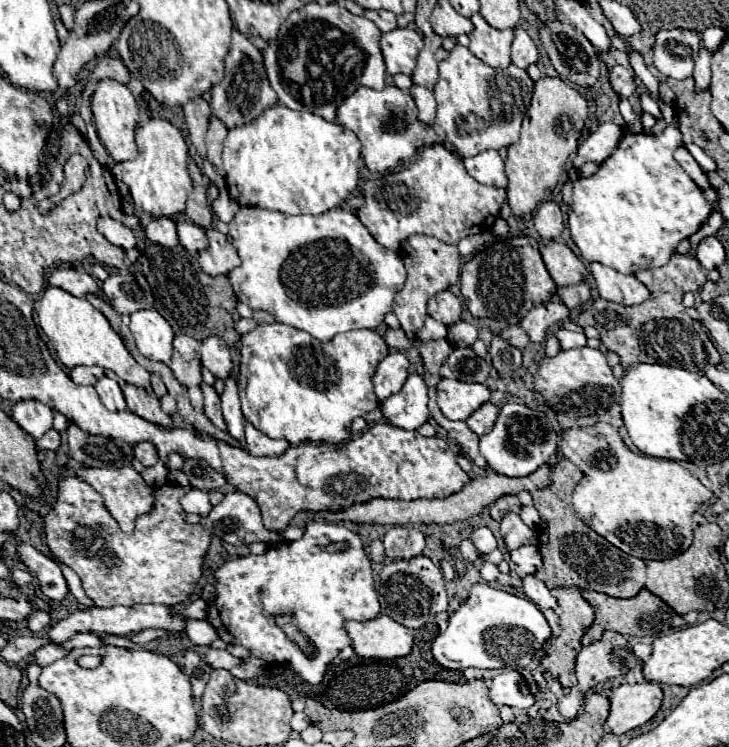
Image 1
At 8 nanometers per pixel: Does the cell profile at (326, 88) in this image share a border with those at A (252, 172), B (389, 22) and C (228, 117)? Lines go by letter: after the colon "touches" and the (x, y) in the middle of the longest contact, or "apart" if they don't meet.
A: touches (305, 111)
B: touches (374, 23)
C: touches (267, 76)

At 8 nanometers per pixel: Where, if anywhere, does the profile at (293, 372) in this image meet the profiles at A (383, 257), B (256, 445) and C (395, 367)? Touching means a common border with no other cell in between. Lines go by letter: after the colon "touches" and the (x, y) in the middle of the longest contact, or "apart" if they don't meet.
A: touches (318, 338)
B: touches (266, 434)
C: touches (373, 375)

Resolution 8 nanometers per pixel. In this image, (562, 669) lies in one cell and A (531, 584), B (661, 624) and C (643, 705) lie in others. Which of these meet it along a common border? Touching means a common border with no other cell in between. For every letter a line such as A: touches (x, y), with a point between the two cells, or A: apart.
A: touches (555, 599)
B: touches (594, 615)
C: apart

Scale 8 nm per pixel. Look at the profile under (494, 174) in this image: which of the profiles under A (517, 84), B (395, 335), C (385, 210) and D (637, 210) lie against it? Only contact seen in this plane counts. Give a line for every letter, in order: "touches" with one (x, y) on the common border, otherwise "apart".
A: touches (480, 152)
B: apart
C: touches (477, 180)
D: apart

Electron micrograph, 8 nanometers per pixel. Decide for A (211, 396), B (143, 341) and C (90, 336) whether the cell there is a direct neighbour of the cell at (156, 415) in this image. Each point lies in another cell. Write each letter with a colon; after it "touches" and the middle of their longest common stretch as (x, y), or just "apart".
A: apart
B: apart
C: touches (138, 386)

